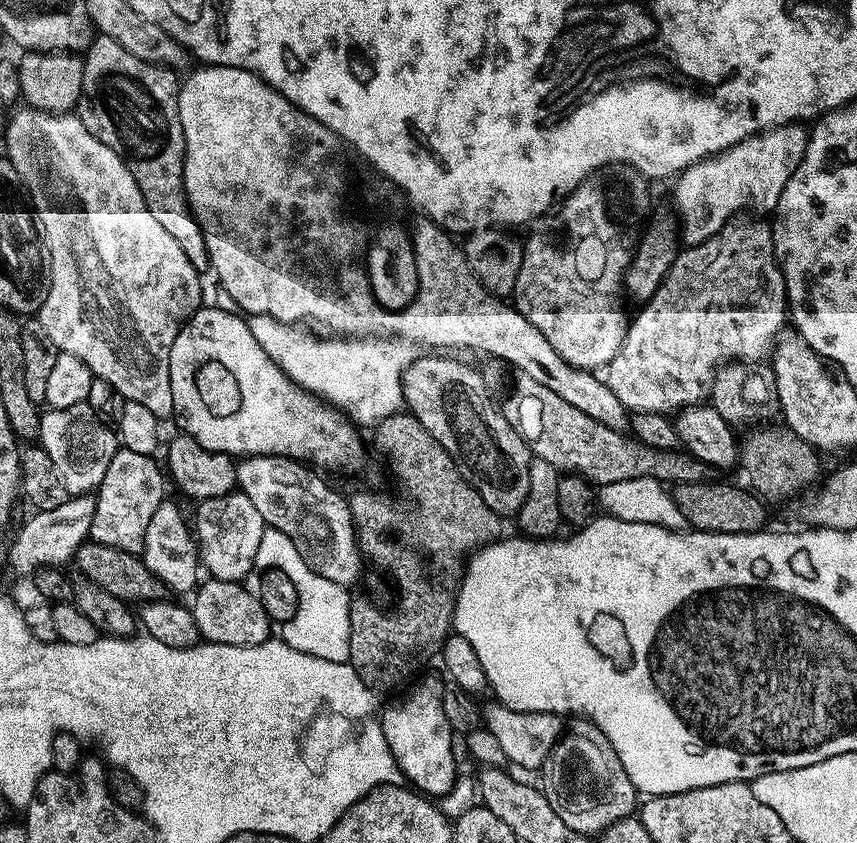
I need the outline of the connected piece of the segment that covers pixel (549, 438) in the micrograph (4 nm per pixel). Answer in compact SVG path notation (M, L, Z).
M502 360L488 362L482 368L482 375L489 396L506 422L510 422L512 429L527 442L533 457L550 462L550 466L561 473L582 476L596 486L626 482L643 476L661 482L672 480L676 484L698 483L709 475L707 464L683 450L654 449L631 435L610 426L602 426L602 422L594 422L590 414L582 414L582 410L570 406L570 402L558 398L554 390L546 390L542 382L534 382L530 374L522 374L522 370Z

